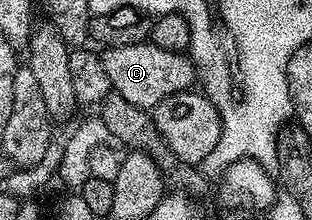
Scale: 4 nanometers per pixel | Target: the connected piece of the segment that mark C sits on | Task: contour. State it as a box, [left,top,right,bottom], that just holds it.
[102,43,197,109]

